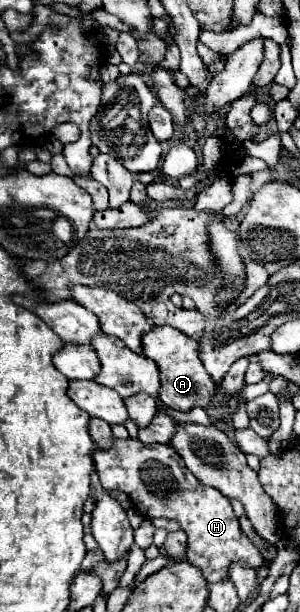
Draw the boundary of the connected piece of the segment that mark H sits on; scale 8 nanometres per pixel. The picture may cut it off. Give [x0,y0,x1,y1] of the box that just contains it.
[93,438,263,584]

